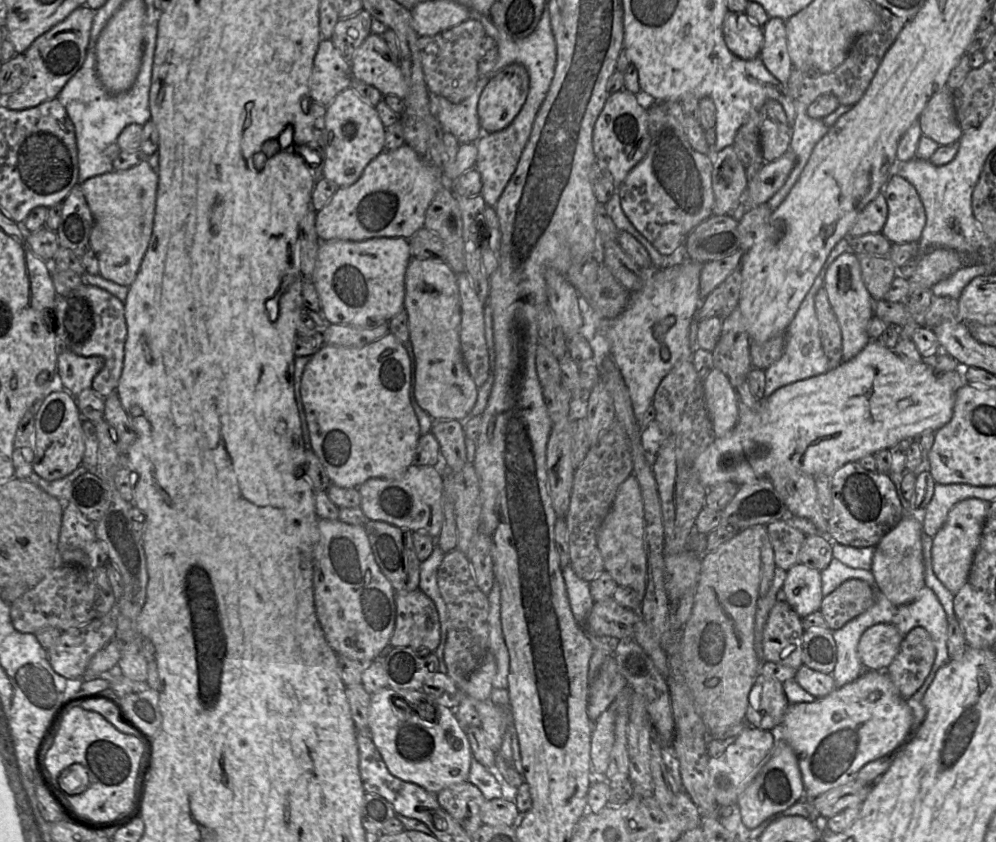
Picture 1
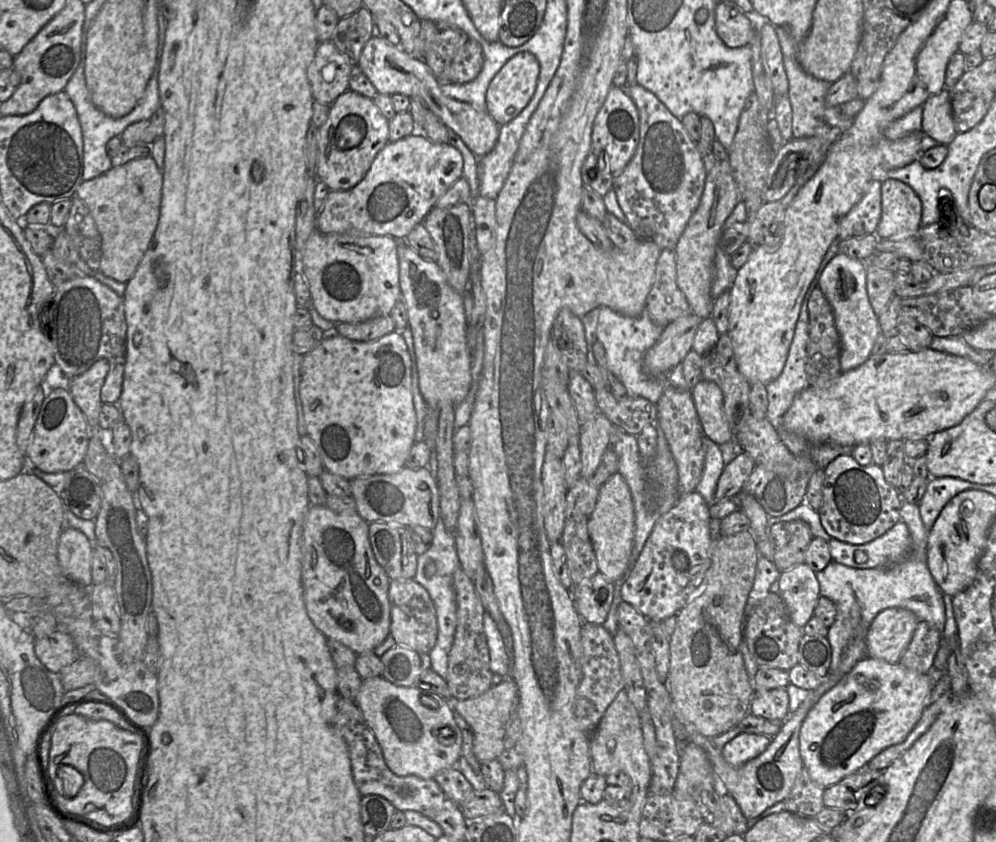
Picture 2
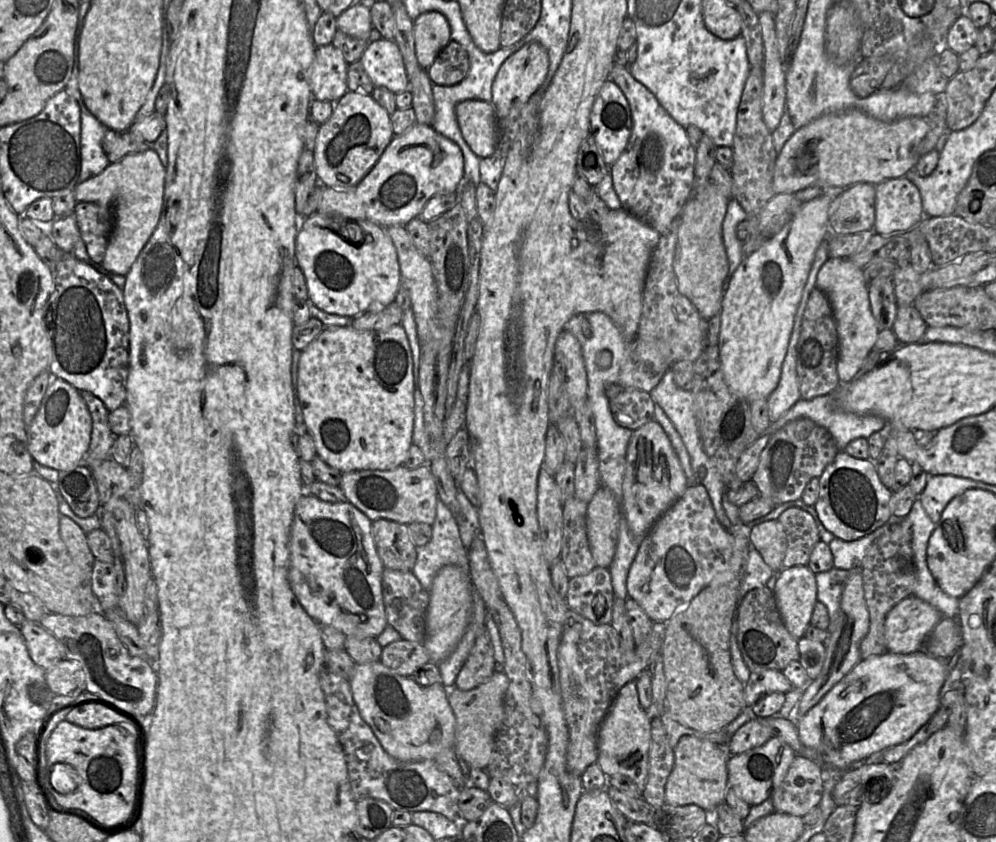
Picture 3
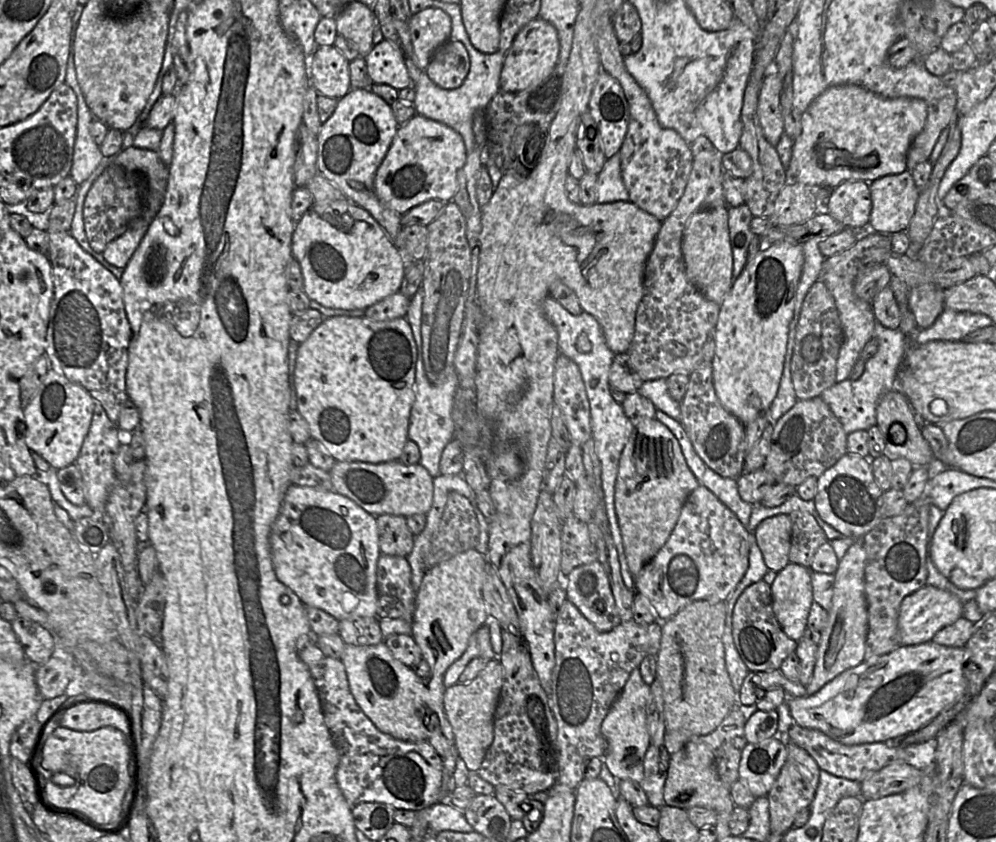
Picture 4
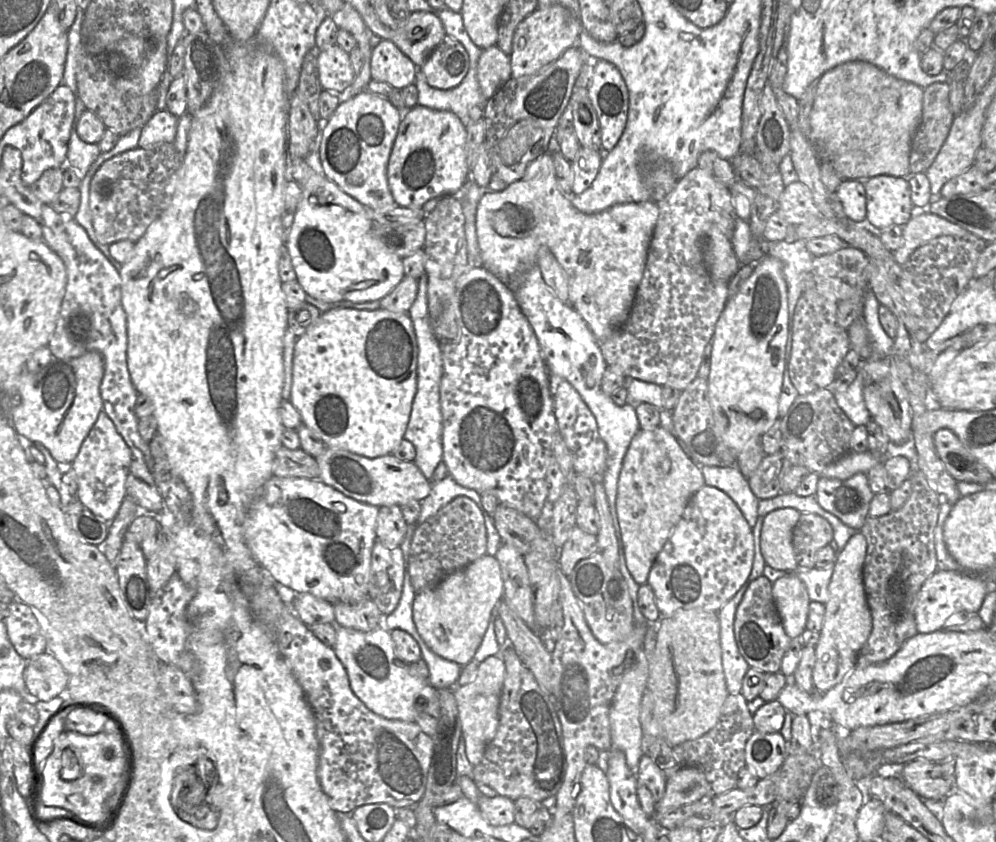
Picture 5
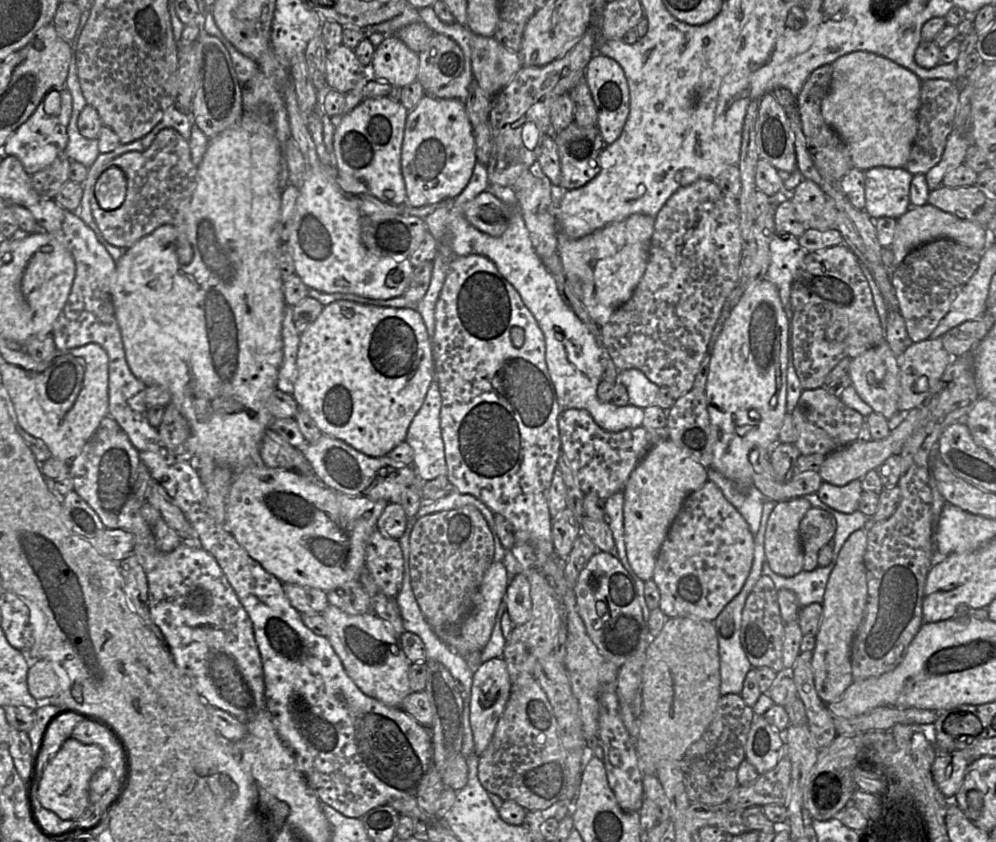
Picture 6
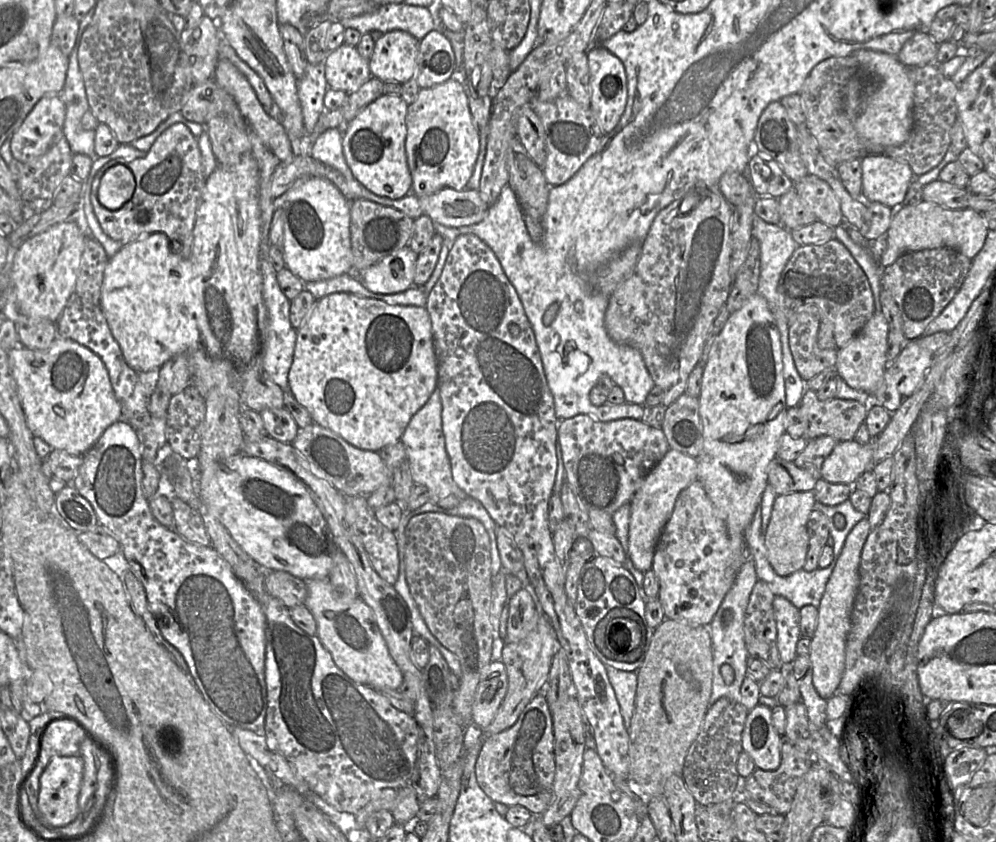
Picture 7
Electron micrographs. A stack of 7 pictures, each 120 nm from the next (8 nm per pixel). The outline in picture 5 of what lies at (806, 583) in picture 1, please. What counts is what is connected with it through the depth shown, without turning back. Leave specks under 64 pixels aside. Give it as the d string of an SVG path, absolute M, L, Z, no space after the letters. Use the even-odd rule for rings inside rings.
M789 572L773 583L772 593L786 634L790 639L800 638L806 630L811 602L805 584Z

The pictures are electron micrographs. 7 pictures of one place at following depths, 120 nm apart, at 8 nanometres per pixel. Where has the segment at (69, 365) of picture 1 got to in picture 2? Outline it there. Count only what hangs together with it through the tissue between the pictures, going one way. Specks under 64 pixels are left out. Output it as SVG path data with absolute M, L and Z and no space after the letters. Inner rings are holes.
M100 359L83 374L71 378L69 383L69 392L83 412L90 430L100 429L99 413L102 406L100 391L108 370L108 361Z

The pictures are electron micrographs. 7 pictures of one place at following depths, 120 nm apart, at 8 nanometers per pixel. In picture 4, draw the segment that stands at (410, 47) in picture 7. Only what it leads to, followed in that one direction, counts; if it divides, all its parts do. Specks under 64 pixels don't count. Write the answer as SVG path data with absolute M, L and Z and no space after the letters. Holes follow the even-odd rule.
M389 40L375 44L365 62L372 84L387 84L397 90L413 87L399 50Z

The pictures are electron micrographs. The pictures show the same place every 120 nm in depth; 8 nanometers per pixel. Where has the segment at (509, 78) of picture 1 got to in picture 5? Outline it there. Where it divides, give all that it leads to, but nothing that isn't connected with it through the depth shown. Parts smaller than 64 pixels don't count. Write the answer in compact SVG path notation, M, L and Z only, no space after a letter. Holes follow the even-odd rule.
M552 4L537 8L519 23L514 32L510 54L512 78L532 75L554 62L567 49L577 46L582 30L580 19L562 5Z

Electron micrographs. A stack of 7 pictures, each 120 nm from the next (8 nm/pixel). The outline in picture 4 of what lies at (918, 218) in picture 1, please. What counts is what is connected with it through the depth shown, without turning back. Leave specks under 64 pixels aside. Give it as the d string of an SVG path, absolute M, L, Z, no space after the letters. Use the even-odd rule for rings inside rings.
M910 171L883 176L872 181L869 185L872 200L869 229L887 235L907 231L920 194Z

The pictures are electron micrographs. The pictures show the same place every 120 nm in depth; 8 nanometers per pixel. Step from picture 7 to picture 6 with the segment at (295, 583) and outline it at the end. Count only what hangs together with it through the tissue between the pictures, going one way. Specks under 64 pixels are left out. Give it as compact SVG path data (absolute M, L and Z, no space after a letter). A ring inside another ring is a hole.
M283 583L284 592L300 614L321 615L329 606L327 593L312 587Z

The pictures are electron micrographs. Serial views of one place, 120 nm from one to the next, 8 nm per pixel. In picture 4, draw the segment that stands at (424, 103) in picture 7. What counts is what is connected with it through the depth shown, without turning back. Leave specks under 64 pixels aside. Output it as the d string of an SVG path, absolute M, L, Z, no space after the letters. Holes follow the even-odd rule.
M415 114L400 125L374 180L378 198L403 215L428 200L452 201L458 190L458 172L466 162L462 136L451 127Z

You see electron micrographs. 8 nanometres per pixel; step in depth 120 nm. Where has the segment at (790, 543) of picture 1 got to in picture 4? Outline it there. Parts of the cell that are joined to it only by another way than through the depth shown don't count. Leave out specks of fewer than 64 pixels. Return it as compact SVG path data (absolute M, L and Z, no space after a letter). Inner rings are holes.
M806 511L789 514L792 524L789 562L810 568L818 548L828 541L814 517Z

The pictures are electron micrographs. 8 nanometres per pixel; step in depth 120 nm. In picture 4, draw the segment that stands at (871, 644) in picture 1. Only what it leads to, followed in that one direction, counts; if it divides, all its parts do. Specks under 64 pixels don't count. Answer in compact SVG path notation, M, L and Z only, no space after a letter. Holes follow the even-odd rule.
M924 585L902 601L898 617L901 646L918 645L931 641L939 630L959 620L963 616L963 610L964 605L951 592Z

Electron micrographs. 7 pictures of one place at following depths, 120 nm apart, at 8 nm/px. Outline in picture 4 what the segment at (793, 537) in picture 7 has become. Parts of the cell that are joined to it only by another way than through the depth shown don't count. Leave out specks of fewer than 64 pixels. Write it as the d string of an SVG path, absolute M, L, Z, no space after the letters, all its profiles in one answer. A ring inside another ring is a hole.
M789 515L764 519L753 534L769 570L778 573L790 563L792 524Z

